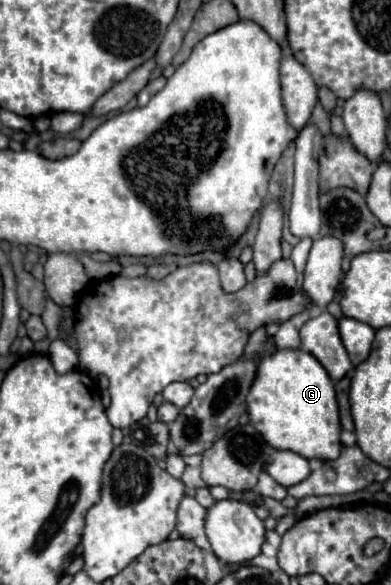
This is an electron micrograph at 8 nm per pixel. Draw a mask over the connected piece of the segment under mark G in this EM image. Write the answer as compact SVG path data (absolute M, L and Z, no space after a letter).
M276 350L272 358L264 358L260 362L260 374L256 374L256 382L252 384L252 390L248 392L248 414L252 426L262 434L262 438L276 450L292 450L308 460L336 460L342 452L342 440L340 440L340 414L338 414L338 402L334 384L328 376L328 372L312 358L312 354L302 350Z

